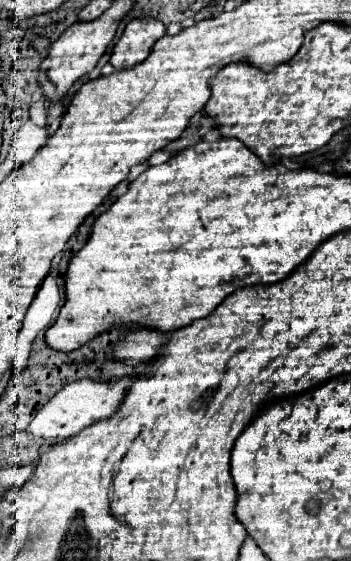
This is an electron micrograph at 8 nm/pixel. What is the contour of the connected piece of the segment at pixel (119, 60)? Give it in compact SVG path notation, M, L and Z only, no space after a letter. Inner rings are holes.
M132 20L124 28L124 34L112 48L110 64L118 70L140 64L158 38L166 34L166 26L160 20Z

